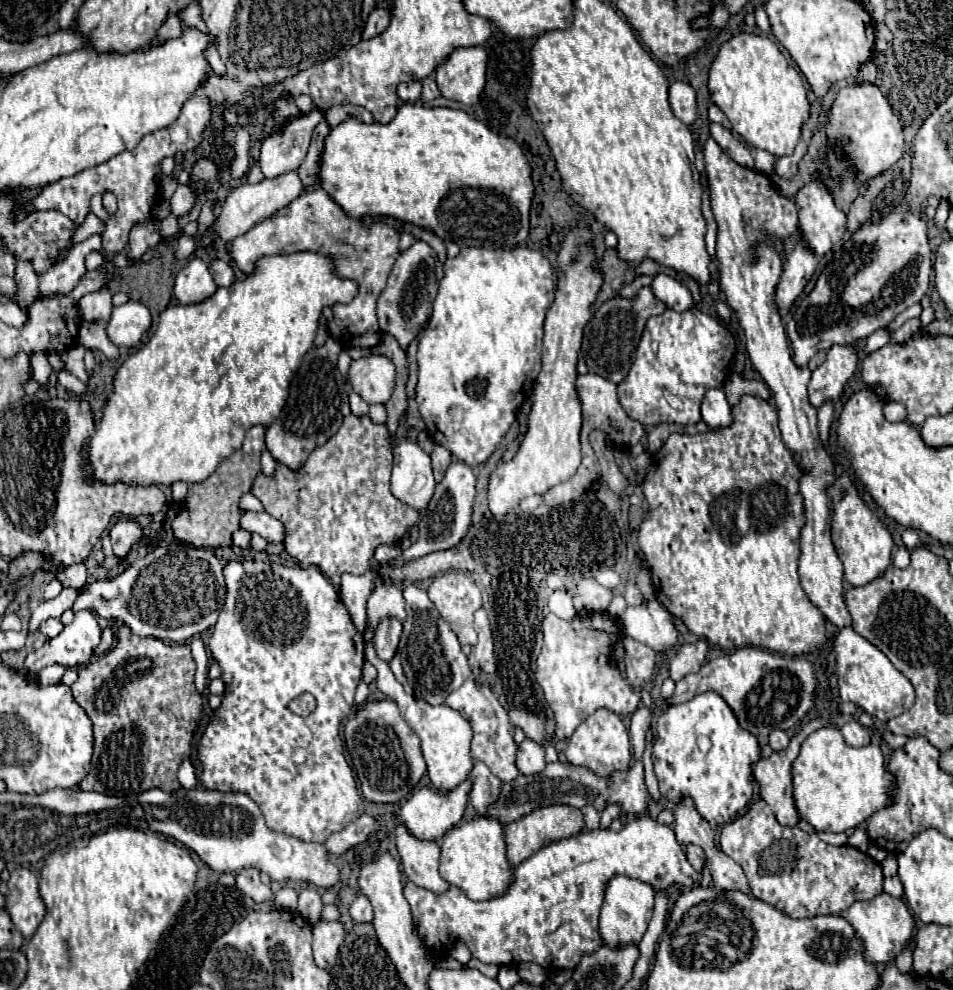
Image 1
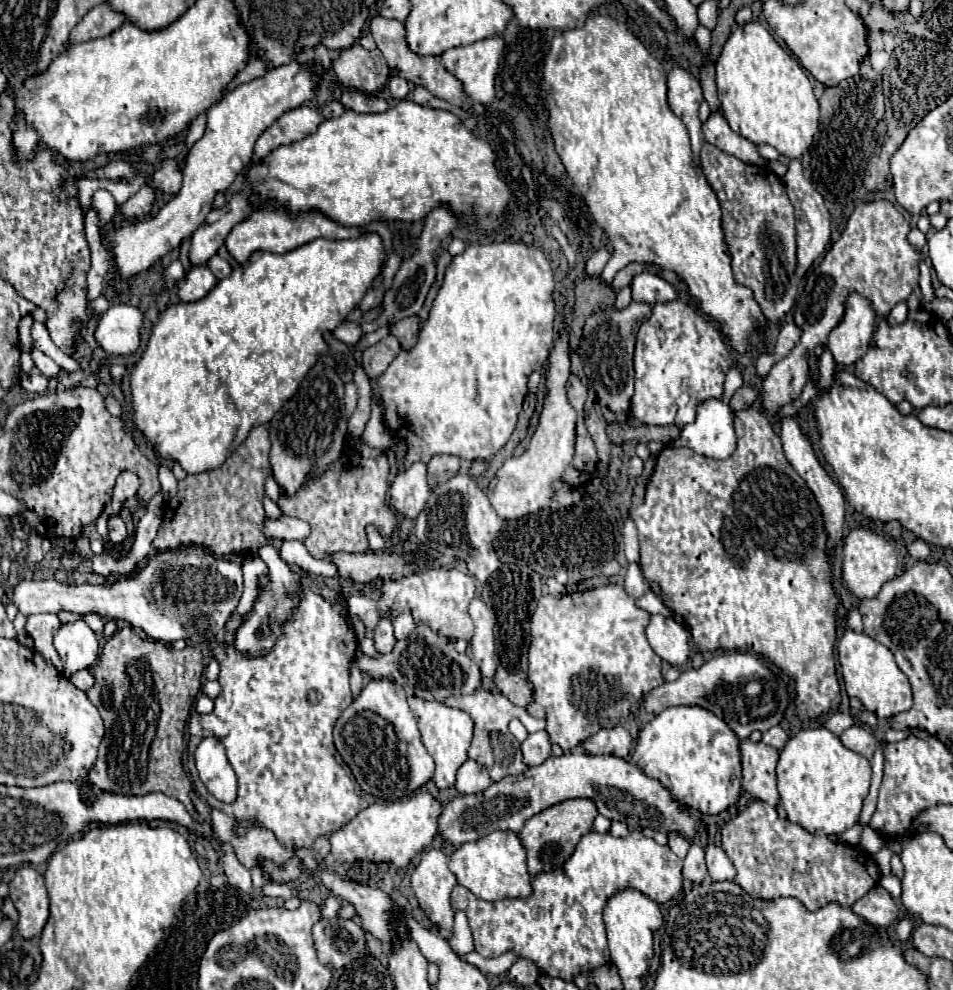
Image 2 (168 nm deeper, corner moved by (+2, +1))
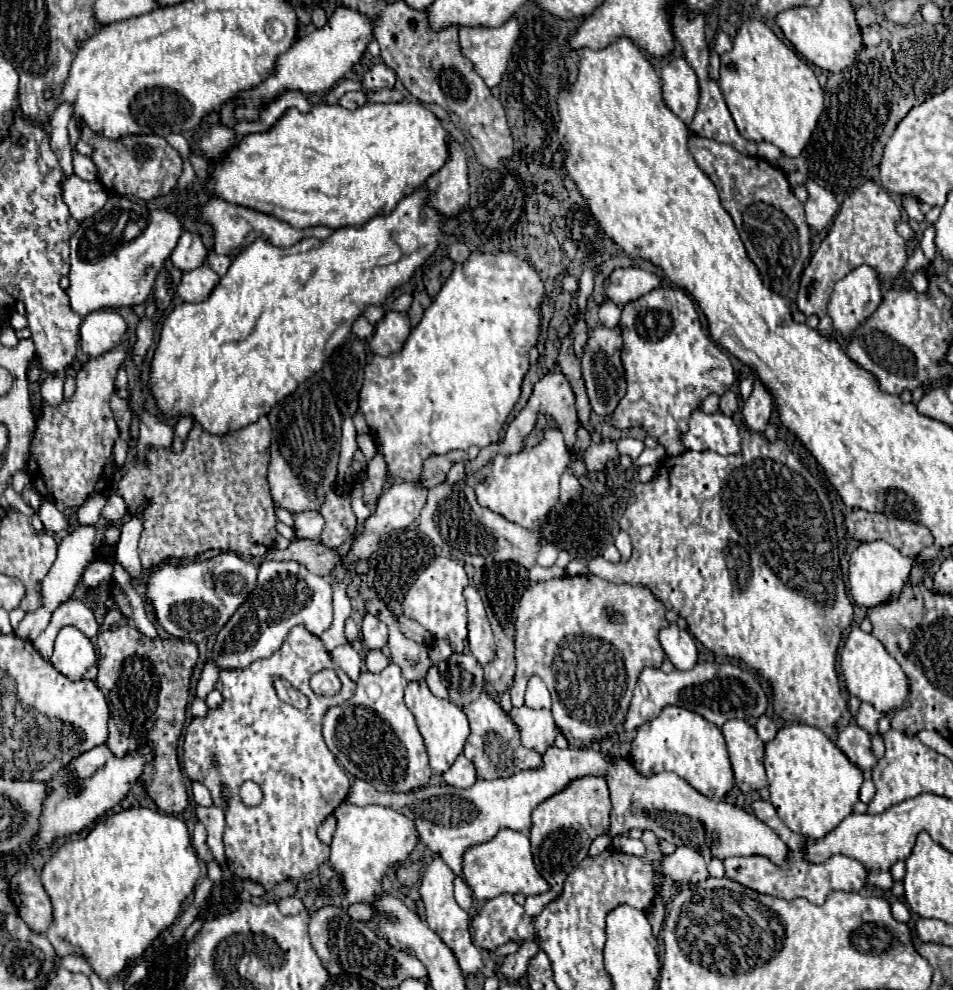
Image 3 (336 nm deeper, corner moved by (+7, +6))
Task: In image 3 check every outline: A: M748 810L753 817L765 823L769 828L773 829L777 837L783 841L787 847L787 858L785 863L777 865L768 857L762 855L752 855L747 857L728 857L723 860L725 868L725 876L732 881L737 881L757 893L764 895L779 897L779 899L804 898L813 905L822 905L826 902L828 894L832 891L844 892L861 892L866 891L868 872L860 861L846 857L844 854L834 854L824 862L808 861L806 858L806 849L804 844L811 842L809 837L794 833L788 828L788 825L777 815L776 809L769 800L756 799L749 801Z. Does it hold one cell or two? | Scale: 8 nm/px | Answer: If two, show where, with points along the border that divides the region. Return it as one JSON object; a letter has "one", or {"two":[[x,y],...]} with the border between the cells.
{"A":"one"}

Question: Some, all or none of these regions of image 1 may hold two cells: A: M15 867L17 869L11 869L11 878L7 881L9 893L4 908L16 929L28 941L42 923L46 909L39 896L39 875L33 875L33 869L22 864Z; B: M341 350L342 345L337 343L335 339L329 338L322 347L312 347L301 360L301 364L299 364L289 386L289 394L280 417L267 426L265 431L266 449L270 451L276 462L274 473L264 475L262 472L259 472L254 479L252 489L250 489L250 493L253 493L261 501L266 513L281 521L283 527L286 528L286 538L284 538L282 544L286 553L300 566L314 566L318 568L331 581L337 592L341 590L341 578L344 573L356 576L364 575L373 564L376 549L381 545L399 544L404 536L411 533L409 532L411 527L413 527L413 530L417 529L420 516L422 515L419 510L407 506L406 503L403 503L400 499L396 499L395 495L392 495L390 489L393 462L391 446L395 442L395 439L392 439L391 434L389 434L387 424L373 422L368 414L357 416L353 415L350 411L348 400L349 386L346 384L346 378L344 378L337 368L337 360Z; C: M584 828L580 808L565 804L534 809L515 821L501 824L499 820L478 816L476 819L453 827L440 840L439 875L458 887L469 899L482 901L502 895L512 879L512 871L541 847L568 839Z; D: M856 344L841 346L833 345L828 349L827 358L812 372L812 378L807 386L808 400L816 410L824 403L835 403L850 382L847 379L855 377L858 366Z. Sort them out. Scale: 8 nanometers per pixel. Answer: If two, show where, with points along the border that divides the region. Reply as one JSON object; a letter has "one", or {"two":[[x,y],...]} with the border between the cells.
{"A":"one","B":{"two":[[350,414],[297,468],[276,462]]},"C":{"two":[[502,824],[505,857],[512,868]]},"D":"one"}

